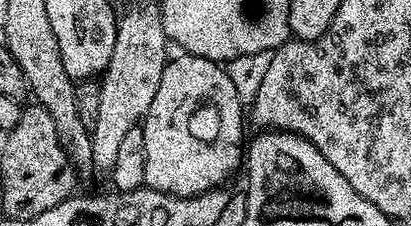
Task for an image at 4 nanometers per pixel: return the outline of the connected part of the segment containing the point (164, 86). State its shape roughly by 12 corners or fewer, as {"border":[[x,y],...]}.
{"border":[[178,54],[141,125],[145,183],[225,185],[244,103],[219,61]]}

